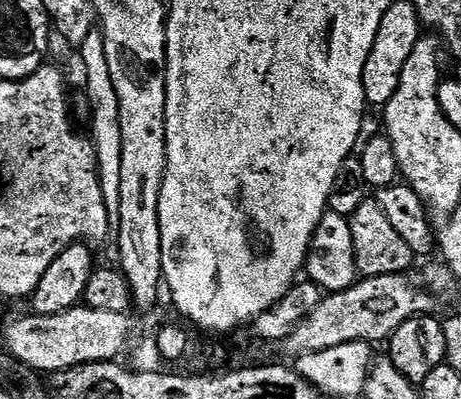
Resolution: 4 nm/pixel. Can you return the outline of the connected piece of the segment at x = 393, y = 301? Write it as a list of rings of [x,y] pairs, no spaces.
[[[403,275],[369,277],[360,280],[354,288],[346,289],[344,293],[324,296],[310,317],[299,322],[295,332],[287,338],[285,348],[291,353],[306,355],[354,341],[386,342],[407,321],[432,312],[432,299],[425,292],[411,286],[407,279]]]

